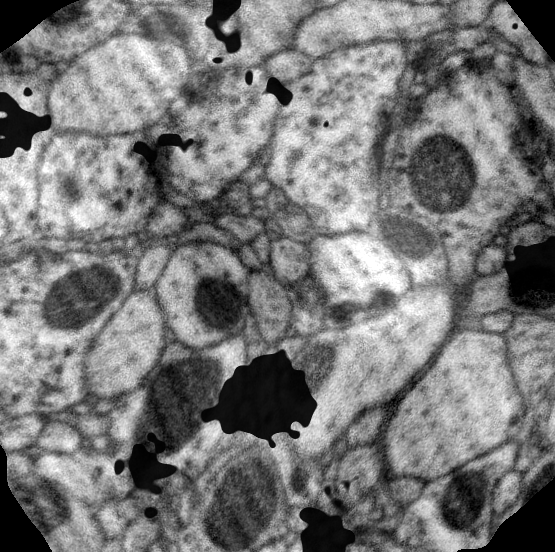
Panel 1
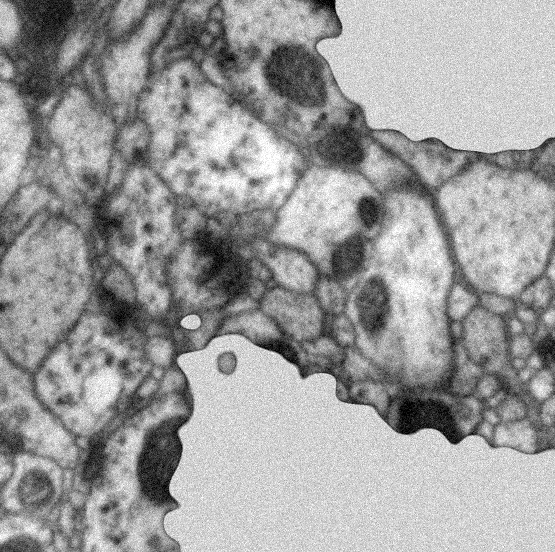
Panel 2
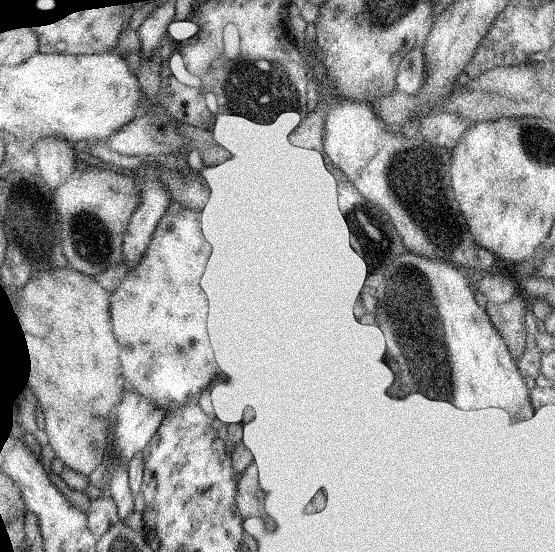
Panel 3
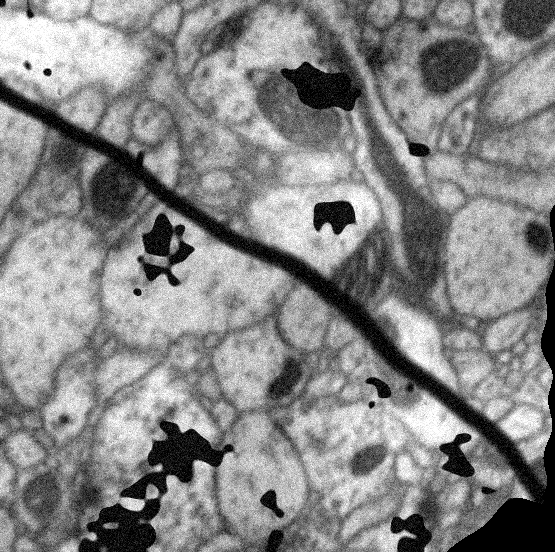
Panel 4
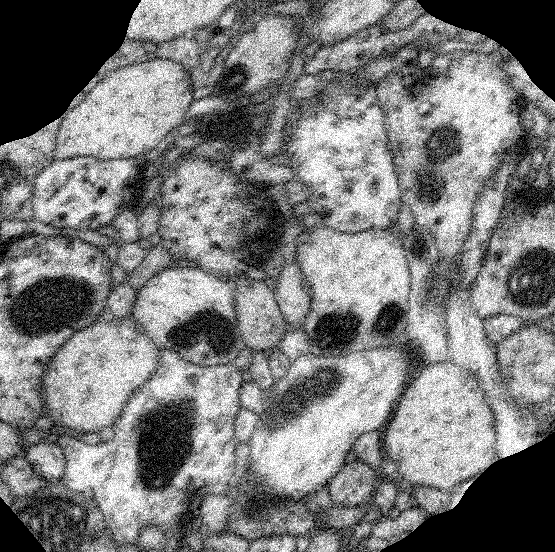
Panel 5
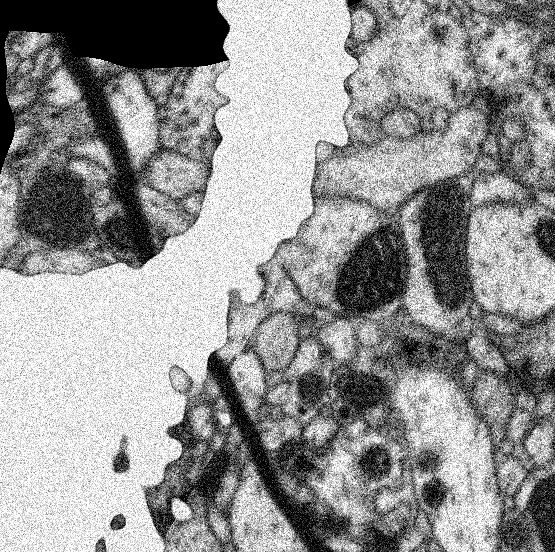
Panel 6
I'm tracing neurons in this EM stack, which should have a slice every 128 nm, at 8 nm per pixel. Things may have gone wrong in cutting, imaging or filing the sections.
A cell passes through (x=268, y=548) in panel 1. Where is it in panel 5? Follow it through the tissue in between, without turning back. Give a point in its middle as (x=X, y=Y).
(x=272, y=551)

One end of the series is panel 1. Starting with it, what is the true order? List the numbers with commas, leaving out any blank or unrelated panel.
1, 2, 5, 4, 3, 6

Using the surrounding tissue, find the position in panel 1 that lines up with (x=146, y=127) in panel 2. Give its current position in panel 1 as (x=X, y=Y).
(x=320, y=76)

